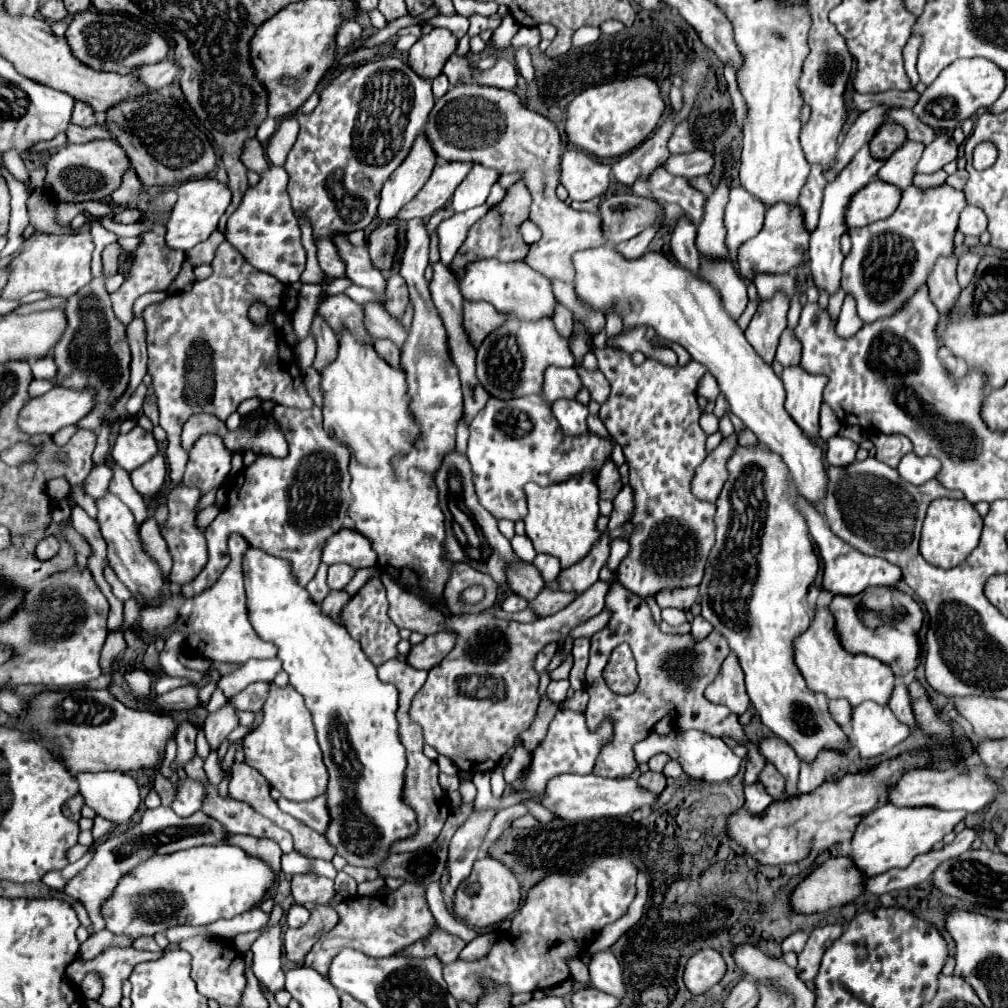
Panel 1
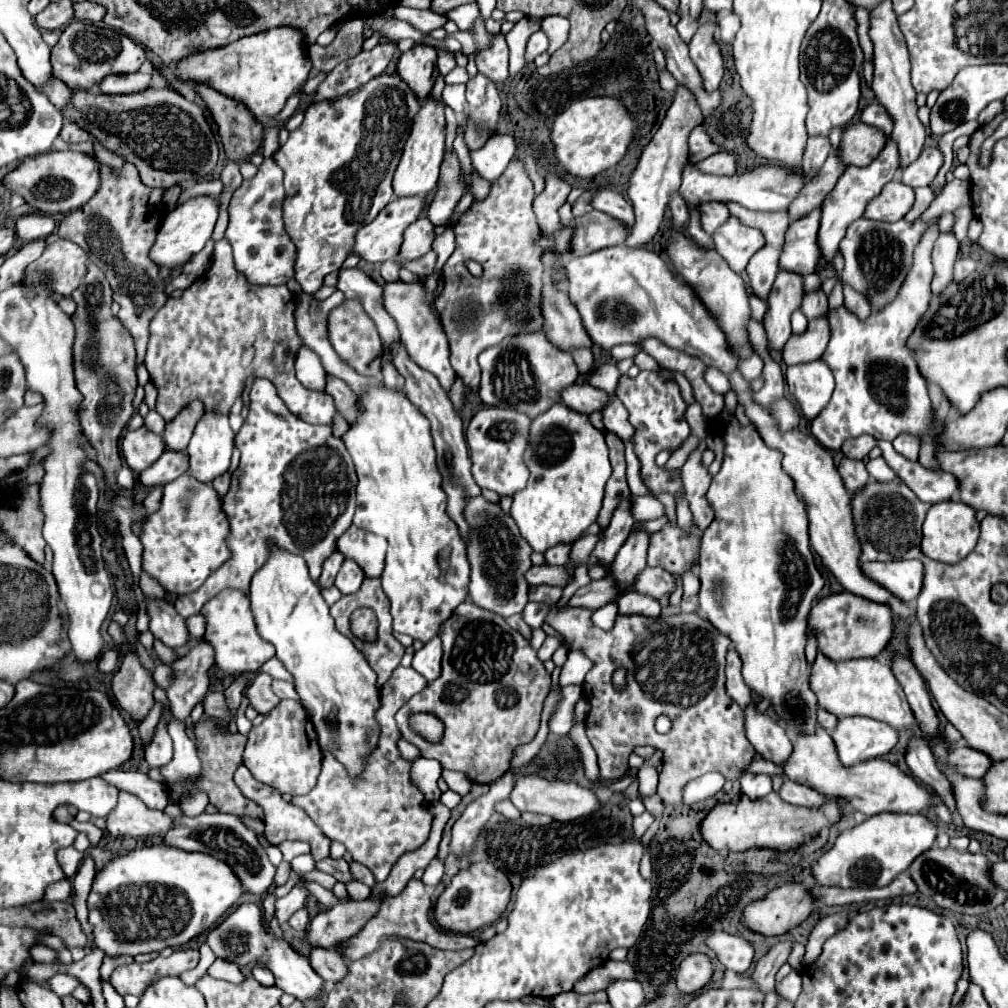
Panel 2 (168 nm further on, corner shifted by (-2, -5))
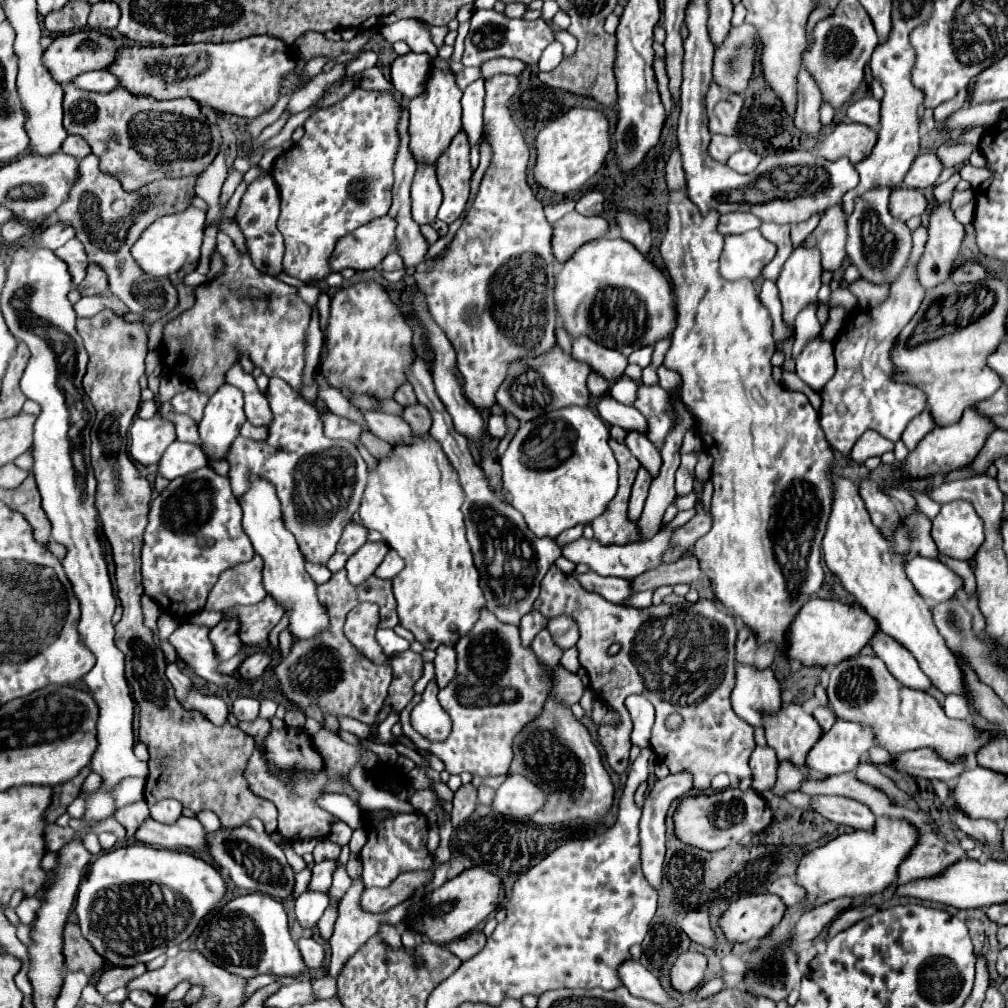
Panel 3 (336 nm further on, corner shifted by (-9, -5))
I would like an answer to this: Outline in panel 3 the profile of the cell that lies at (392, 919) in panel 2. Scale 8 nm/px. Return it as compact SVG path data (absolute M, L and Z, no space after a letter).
M472 931L468 933L468 937L462 937L462 939L456 939L452 945L448 945L448 949L460 957L462 961L470 959L472 955L476 955L478 951L482 951L482 947L486 945L486 935L482 931Z

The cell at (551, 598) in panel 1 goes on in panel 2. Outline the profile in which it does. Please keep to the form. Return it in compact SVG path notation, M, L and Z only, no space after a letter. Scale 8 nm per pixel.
M603 577L601 581L591 581L589 585L581 587L571 599L569 599L569 607L585 607L585 609L599 609L611 601L617 601L619 593L613 585L611 577Z

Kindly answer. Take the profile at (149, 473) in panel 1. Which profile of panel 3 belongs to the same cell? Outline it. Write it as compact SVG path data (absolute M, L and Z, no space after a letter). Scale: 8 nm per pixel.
M174 441L162 455L162 459L158 463L158 473L172 481L172 479L176 479L180 475L188 475L204 465L208 465L208 457L204 455L204 451L198 445Z

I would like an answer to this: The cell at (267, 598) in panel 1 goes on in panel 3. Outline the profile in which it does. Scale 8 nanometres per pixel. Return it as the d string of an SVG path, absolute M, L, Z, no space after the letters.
M248 473L248 491L238 499L242 507L242 529L250 537L254 551L264 561L264 589L290 613L290 631L298 639L314 637L328 627L326 609L316 597L316 583L304 569L304 555L298 549L294 535L284 527L280 499L276 489L264 477Z

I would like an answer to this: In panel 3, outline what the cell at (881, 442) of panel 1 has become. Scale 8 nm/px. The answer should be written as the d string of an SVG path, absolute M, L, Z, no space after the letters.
M922 411L918 417L914 417L902 434L902 441L910 451L918 445L918 441L934 429L934 421L928 411Z

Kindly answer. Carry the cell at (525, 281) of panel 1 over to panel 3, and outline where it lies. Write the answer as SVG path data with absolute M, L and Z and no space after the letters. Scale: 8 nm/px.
M588 337L574 339L572 357L576 357L576 361L590 365L590 369L594 373L602 375L608 383L620 379L628 365L628 359L620 351L604 349L600 345L596 345L594 341L588 341Z

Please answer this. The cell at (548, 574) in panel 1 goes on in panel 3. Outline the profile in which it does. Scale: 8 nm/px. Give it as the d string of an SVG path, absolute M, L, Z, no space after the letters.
M576 525L576 527L572 527L572 529L566 529L564 533L560 533L560 535L556 537L556 543L558 543L558 545L564 545L564 543L576 541L576 539L582 535L582 529L584 529L584 525Z

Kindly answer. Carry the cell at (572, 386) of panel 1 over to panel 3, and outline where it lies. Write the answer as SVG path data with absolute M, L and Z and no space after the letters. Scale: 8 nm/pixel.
M604 395L598 399L598 413L600 417L610 423L610 425L618 425L626 431L636 431L640 435L648 433L648 421L644 419L644 415L630 405L622 405L618 403L614 397Z

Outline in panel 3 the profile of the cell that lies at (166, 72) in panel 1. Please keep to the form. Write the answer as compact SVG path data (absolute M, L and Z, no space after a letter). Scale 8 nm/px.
M88 71L88 73L80 73L78 77L72 79L72 83L78 89L96 91L96 93L108 93L108 91L112 91L112 89L118 87L116 77L112 77L112 73L108 73L108 71Z

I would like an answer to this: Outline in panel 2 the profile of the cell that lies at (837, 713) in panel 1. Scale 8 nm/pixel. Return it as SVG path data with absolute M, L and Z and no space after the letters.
M817 709L817 719L819 719L819 725L821 725L827 733L831 733L831 731L835 729L837 721L839 721L837 715L833 715L833 713L825 711L825 709Z

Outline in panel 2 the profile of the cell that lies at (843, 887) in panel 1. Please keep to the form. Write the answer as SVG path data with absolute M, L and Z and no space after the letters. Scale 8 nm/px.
M803 883L781 885L745 909L749 929L763 935L783 935L799 927L815 909L811 887Z

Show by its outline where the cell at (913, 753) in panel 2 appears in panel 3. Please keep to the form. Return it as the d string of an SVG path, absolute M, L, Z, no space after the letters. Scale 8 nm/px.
M948 807L948 811L954 815L956 819L956 825L972 839L988 845L988 847L994 847L994 849L1000 849L1000 829L998 829L998 823L994 821L984 821L984 819L966 819L960 811L956 811L954 807Z

